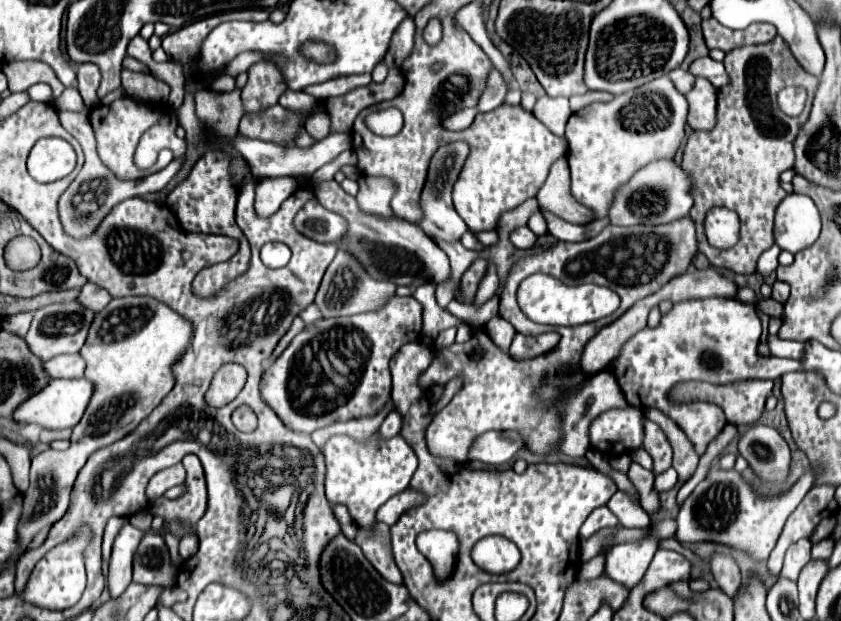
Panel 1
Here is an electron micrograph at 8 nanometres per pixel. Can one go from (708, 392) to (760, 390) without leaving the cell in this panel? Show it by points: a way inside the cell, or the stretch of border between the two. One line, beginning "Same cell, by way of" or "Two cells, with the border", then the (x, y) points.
Same cell, by way of (734, 387)

